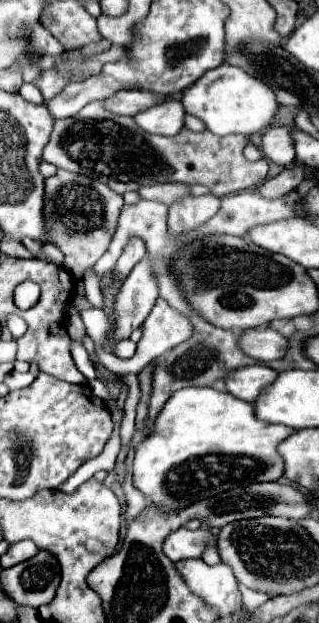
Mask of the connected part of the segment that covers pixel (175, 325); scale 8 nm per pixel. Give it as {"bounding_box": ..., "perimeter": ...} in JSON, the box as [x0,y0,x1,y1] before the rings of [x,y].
{"bounding_box":[95,299,192,373],"perimeter":[[[158,299],[156,305],[154,305],[154,309],[150,311],[150,315],[146,317],[146,321],[144,321],[144,325],[142,325],[142,339],[140,339],[140,343],[138,343],[138,347],[136,347],[136,355],[134,355],[132,359],[120,359],[105,348],[95,350],[95,353],[98,355],[100,363],[107,369],[110,369],[112,373],[140,373],[140,371],[142,371],[146,365],[150,365],[154,359],[162,357],[166,351],[170,351],[170,349],[174,349],[176,345],[180,345],[180,343],[184,343],[186,339],[190,339],[190,333],[192,333],[190,321],[188,321],[184,315],[180,315],[178,311],[174,311],[172,307],[168,307],[166,301]]]}

